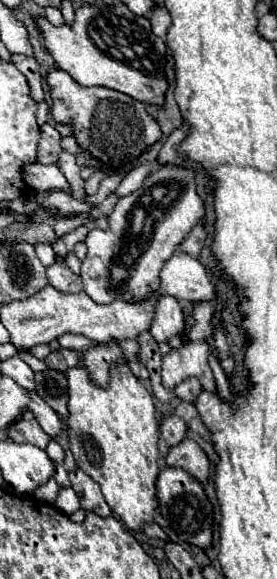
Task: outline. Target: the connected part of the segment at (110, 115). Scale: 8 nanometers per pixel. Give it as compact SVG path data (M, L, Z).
M63 70L49 72L47 84L53 98L53 118L71 124L79 144L113 170L117 170L123 160L137 158L147 146L161 138L159 124L145 112L145 106L123 92L105 86L81 86Z

